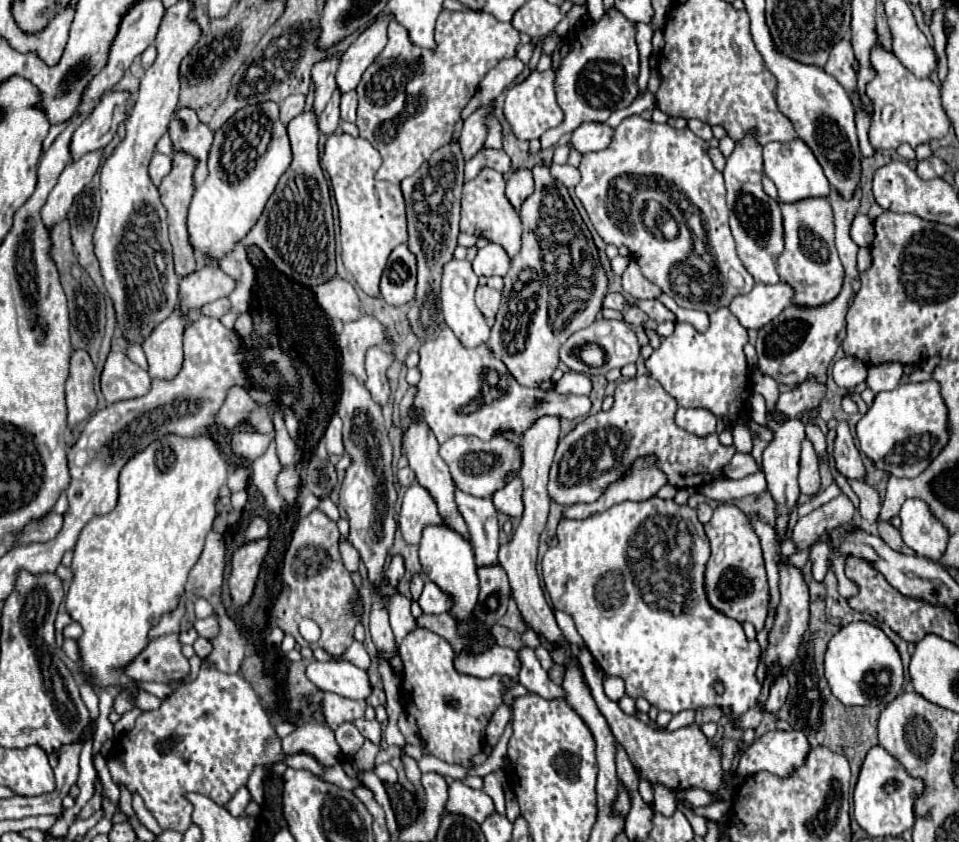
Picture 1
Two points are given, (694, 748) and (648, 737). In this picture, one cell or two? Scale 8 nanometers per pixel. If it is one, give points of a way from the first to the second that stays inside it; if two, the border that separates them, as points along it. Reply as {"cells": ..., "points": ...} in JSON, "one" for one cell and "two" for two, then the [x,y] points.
{"cells":"one","points":[[669,748]]}

